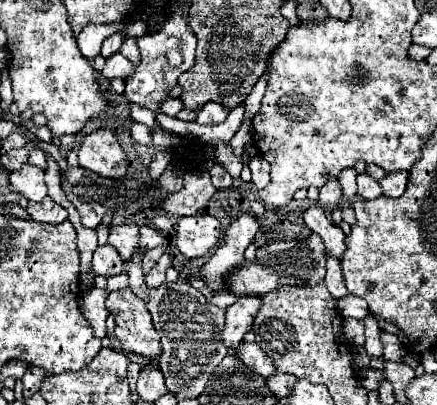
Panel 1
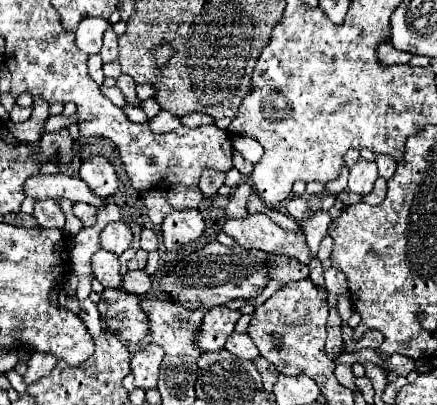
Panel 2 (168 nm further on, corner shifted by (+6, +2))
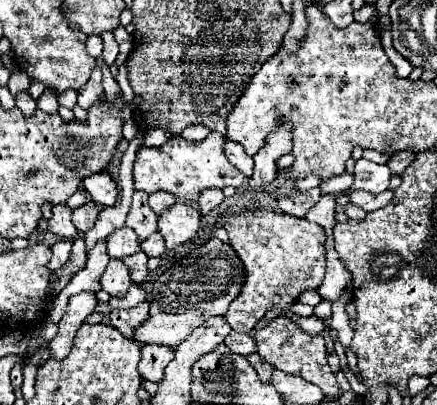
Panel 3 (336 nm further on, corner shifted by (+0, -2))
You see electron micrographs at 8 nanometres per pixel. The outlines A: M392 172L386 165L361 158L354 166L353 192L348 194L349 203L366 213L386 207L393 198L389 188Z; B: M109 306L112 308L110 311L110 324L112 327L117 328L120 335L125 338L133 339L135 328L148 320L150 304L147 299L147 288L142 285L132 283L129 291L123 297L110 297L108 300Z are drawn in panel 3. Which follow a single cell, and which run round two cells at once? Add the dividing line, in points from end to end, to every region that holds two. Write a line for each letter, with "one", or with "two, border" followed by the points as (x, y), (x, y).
A: two, border (353, 189), (364, 189), (372, 192), (382, 192), (388, 189)
B: two, border (146, 297), (143, 301), (132, 307), (112, 309)

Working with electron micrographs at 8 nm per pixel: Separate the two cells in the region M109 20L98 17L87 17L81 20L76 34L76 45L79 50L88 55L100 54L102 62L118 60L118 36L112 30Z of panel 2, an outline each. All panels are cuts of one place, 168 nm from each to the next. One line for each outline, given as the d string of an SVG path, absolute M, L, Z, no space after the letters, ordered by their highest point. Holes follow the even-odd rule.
M87 17L81 20L76 34L76 45L79 50L88 55L99 54L103 46L105 31L112 29L109 20L98 17Z
M112 29L106 30L103 46L101 47L101 51L99 52L101 55L102 62L114 62L114 60L118 60L119 55L119 44L118 44L118 36Z

